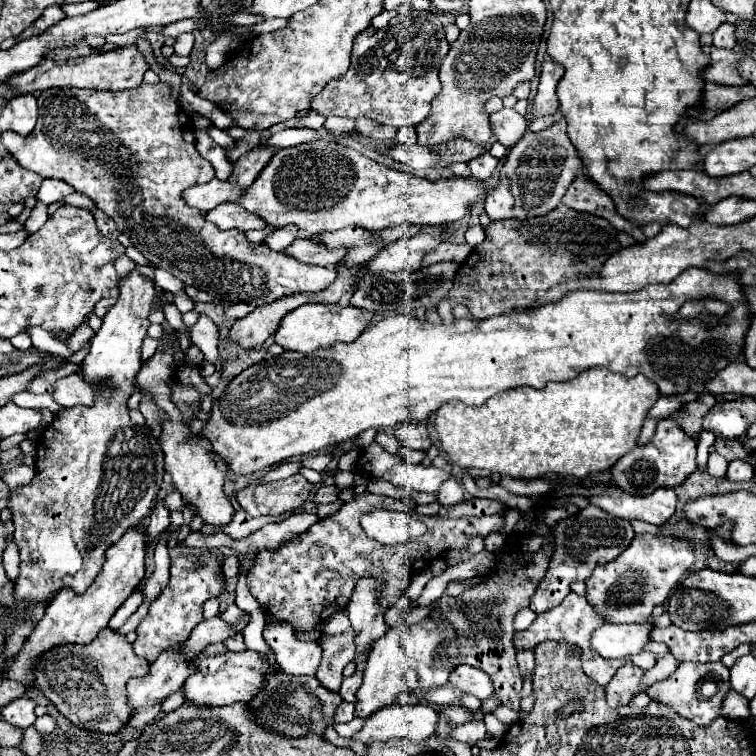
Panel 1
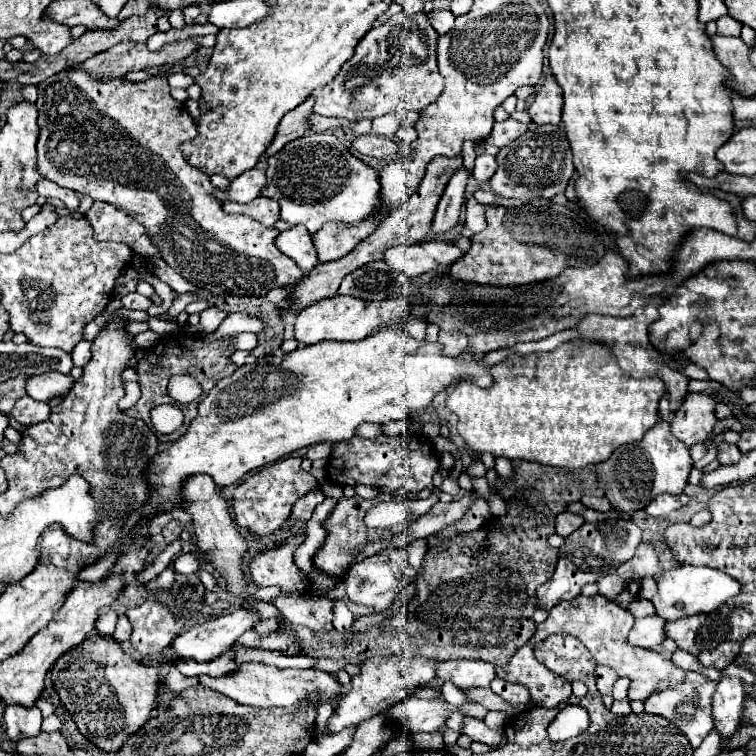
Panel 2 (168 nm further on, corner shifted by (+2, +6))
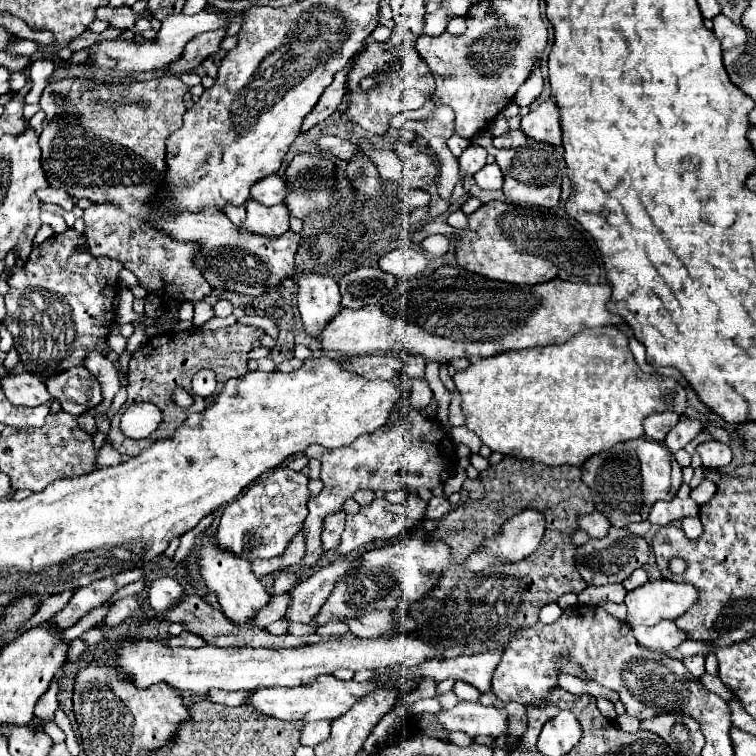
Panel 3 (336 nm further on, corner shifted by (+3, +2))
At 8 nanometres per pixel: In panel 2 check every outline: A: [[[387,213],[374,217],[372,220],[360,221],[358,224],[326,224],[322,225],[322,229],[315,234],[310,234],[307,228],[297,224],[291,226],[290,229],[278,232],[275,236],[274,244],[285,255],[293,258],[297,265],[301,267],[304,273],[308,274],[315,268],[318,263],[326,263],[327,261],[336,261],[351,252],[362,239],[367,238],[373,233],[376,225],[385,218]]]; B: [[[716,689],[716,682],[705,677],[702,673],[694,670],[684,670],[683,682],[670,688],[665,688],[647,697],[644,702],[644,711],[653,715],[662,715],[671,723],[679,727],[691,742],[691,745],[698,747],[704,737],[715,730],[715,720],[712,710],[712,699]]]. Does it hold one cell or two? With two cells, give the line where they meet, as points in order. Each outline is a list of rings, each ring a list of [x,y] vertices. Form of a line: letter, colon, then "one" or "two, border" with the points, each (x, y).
A: two, border (312, 234), (311, 243), (319, 262)
B: one

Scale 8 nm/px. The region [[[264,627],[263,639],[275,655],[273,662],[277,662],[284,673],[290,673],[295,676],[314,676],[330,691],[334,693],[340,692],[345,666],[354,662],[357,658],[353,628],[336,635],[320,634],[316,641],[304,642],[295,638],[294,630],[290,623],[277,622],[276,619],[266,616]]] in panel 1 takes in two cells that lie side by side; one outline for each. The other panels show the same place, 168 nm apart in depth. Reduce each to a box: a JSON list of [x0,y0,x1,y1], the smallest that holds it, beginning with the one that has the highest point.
[[263,617,321,676],[314,628,357,693]]

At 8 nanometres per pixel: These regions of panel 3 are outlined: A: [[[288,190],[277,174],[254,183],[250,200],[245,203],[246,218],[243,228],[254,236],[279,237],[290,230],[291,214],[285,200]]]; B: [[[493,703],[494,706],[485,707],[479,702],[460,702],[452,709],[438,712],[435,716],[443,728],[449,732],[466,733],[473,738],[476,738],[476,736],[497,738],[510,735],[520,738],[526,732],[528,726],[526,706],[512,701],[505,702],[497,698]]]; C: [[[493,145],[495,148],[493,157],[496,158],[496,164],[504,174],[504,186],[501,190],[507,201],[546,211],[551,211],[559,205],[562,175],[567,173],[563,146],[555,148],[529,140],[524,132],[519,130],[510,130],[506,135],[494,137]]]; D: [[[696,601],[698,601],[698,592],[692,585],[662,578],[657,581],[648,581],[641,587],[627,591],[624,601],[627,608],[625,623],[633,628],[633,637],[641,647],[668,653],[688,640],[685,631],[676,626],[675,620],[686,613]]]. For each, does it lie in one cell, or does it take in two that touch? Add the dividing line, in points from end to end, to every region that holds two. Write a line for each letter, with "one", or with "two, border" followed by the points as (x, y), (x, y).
A: two, border (250, 199), (257, 200), (266, 205), (284, 204)
B: two, border (494, 706), (499, 706), (507, 712), (508, 732), (510, 734)
C: two, border (528, 139), (521, 147), (495, 148)
D: two, border (674, 621), (662, 619), (651, 626), (637, 624), (633, 628)

